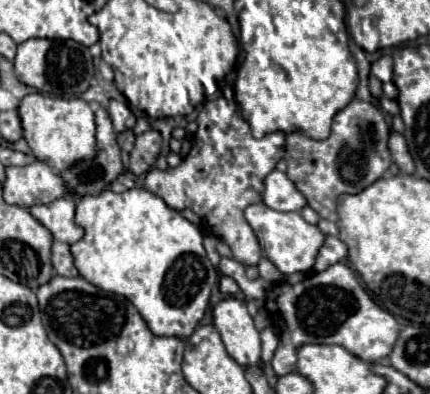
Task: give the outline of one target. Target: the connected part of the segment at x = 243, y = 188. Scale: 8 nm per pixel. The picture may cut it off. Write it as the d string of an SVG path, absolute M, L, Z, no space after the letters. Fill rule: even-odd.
M225 97L207 99L197 115L197 125L199 129L195 133L193 147L181 161L181 165L169 167L165 171L153 167L145 175L145 187L165 199L169 207L175 207L179 211L185 207L193 209L207 223L211 233L231 247L233 257L239 263L257 265L261 247L243 213L249 205L261 201L265 175L269 175L275 169L277 161L285 155L285 135L281 131L275 131L265 135L263 139L253 139L249 123L245 123L245 119L241 119L241 115L227 105ZM221 149L229 149L231 153L229 171L219 169L221 155L217 153L221 153Z

